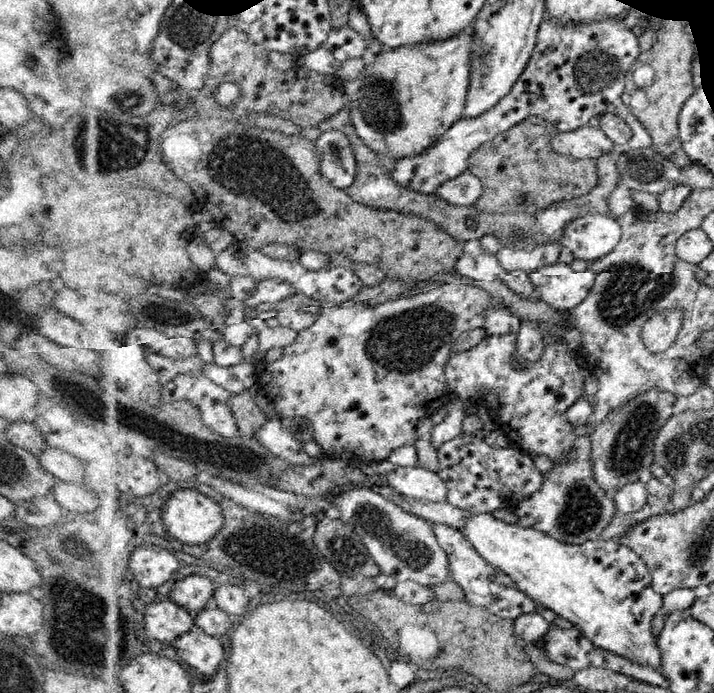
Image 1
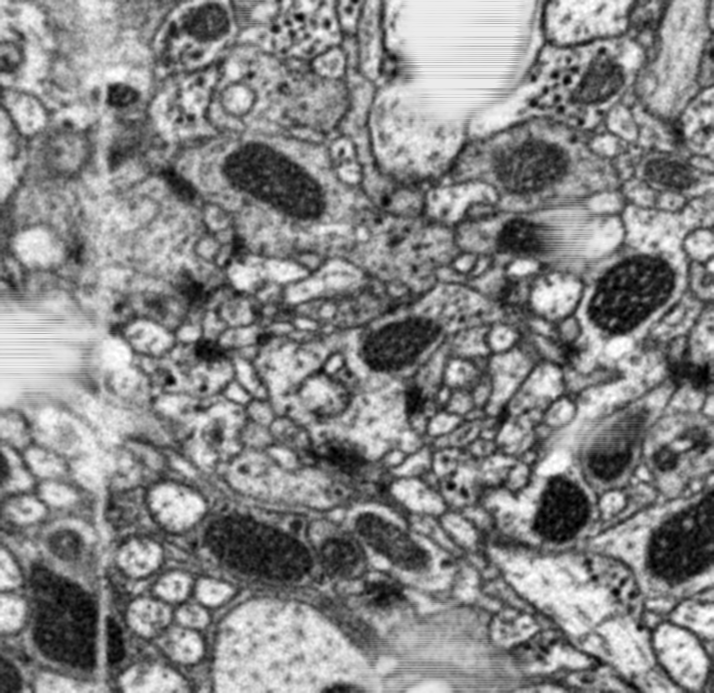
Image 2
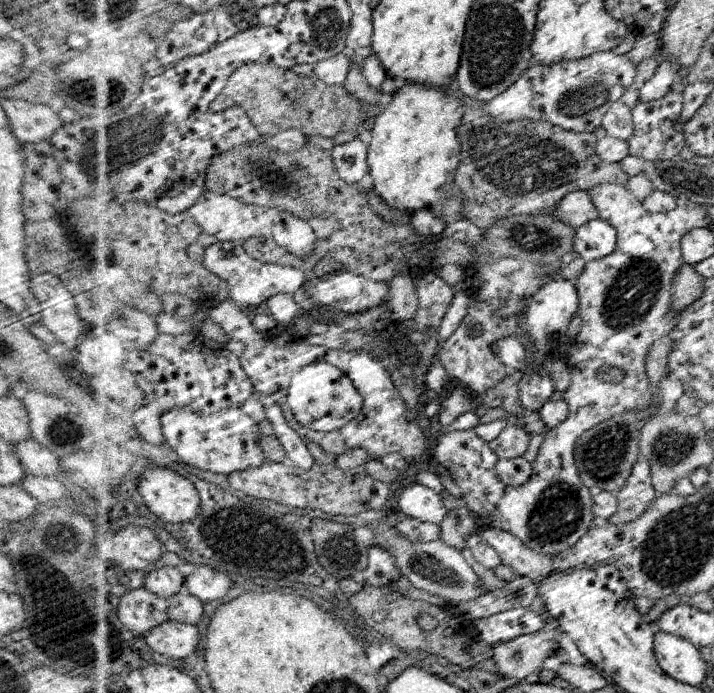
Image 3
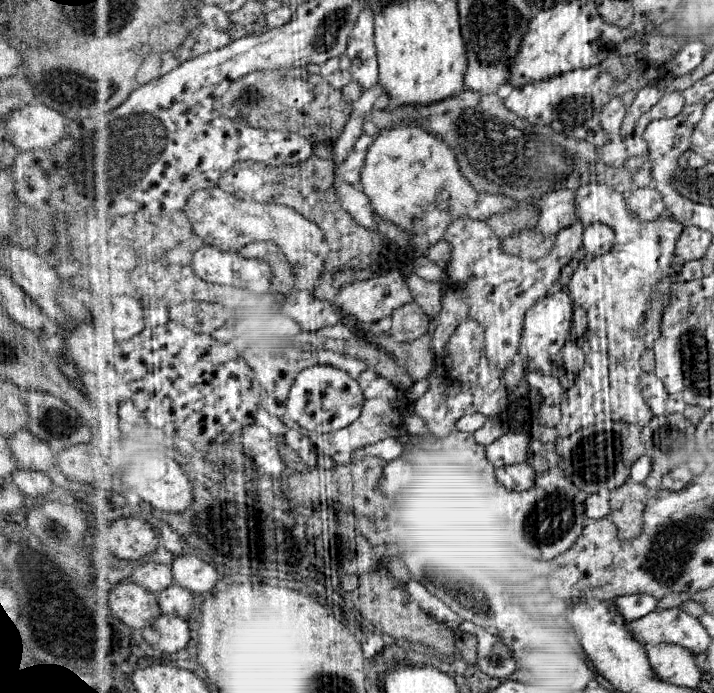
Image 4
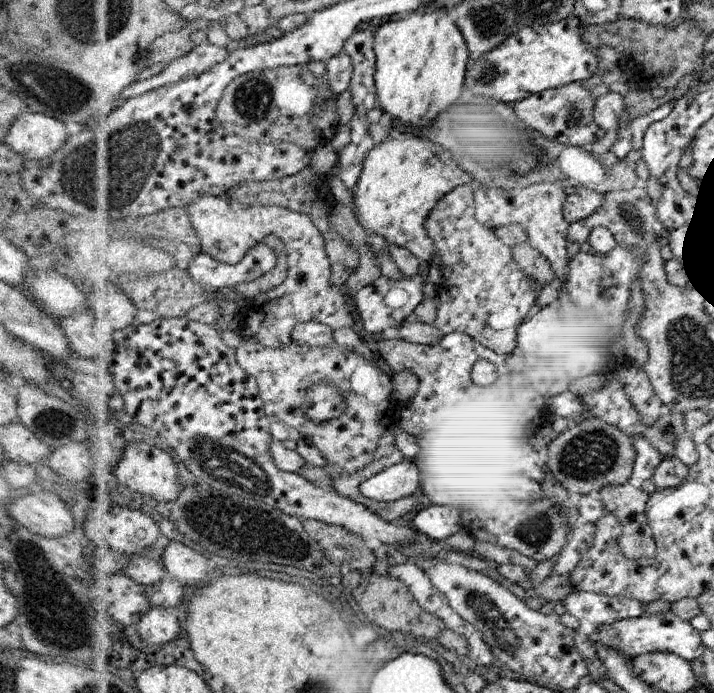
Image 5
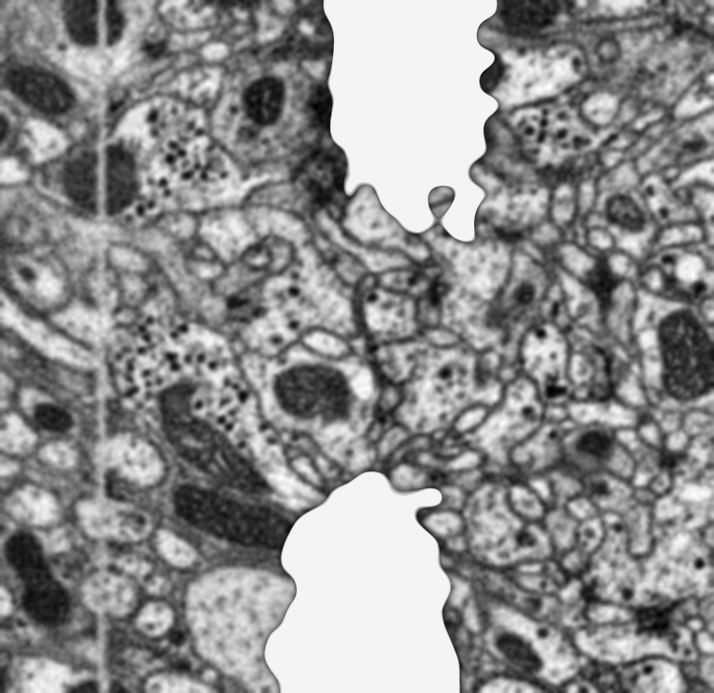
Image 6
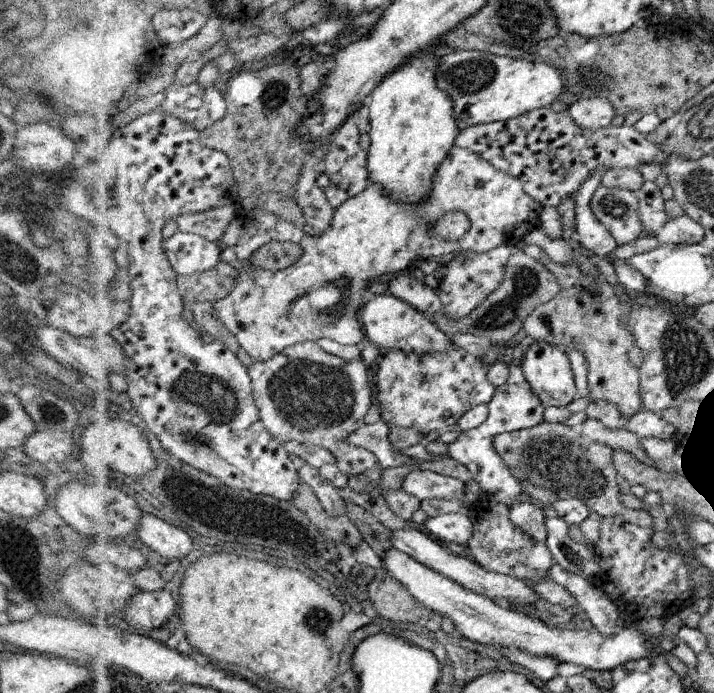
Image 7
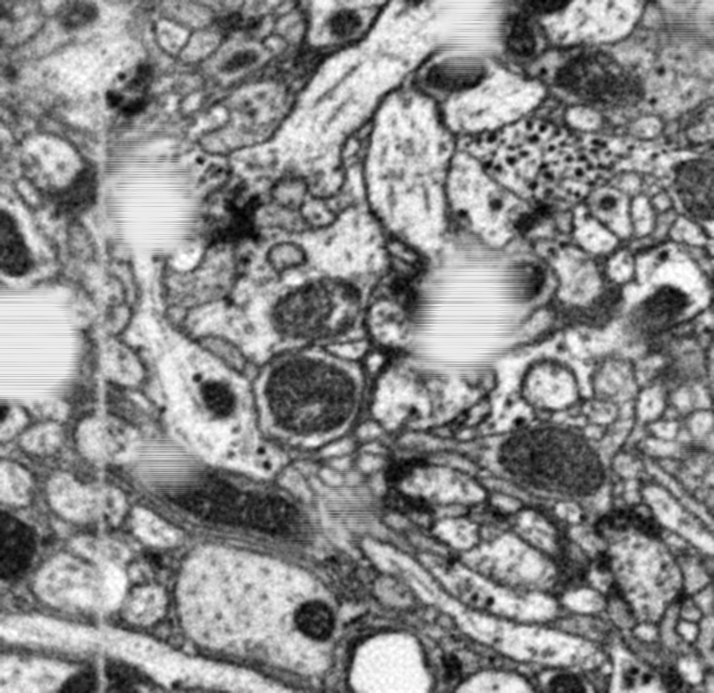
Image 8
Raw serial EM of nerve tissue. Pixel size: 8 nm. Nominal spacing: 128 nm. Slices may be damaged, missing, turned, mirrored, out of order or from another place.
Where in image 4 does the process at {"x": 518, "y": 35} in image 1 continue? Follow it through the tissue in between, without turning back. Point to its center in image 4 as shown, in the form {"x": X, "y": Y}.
{"x": 496, "y": 21}

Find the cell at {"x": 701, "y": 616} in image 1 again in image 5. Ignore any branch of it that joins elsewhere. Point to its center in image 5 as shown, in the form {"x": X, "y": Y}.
{"x": 660, "y": 633}

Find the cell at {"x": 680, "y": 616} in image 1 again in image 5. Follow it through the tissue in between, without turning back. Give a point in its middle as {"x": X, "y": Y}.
{"x": 670, "y": 674}

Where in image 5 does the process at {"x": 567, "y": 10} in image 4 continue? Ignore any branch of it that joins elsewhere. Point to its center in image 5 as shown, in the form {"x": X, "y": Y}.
{"x": 543, "y": 57}

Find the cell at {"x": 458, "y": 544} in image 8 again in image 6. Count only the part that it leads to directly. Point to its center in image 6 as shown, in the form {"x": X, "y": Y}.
{"x": 438, "y": 525}

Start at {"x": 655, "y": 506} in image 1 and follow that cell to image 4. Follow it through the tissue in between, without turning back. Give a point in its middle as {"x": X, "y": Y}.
{"x": 629, "y": 501}

